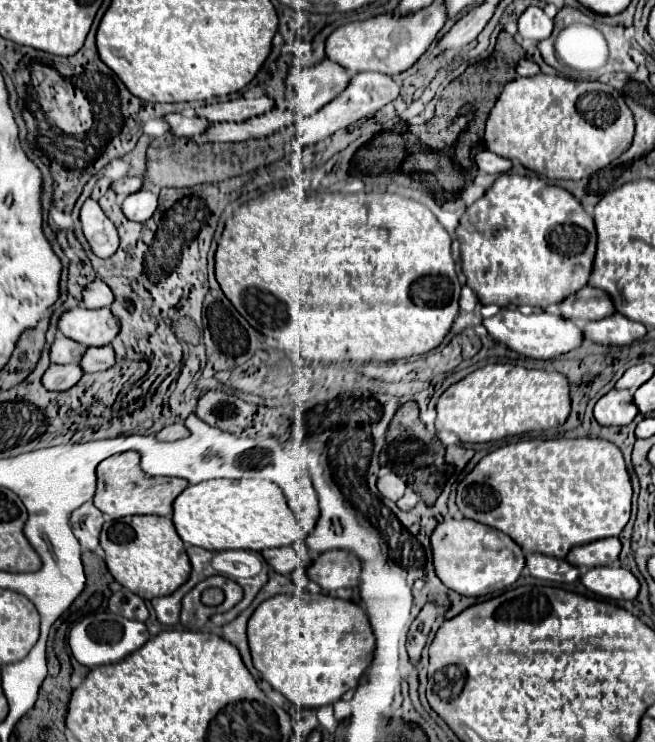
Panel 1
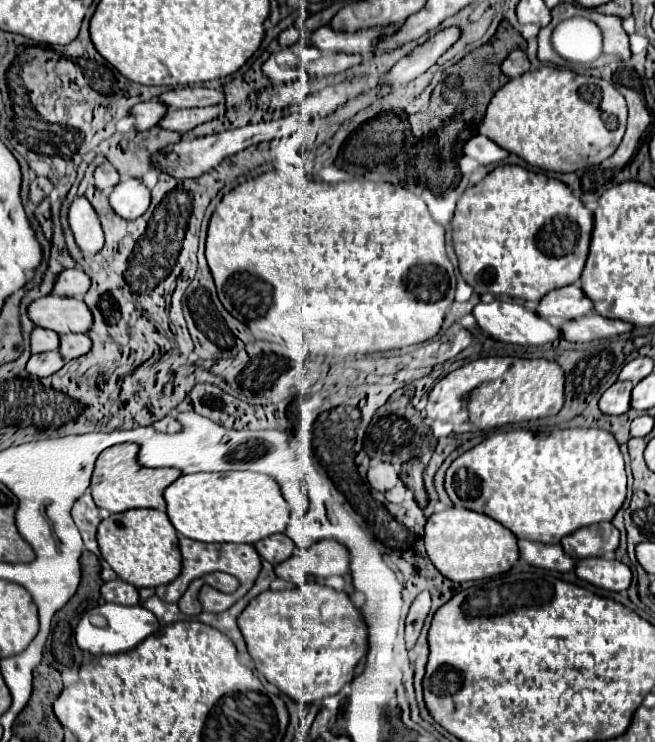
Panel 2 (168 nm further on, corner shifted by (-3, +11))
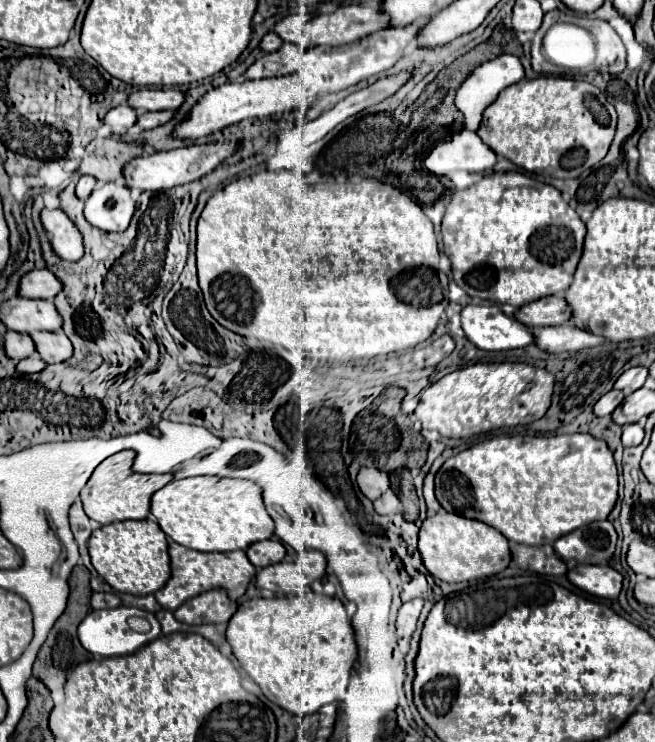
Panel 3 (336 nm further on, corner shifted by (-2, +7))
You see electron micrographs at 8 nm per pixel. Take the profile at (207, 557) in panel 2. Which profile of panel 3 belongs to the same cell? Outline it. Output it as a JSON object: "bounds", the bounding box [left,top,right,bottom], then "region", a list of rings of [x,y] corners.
{"bounds":[155,542,255,610],"region":[[[169,542],[169,556],[171,556],[171,578],[155,594],[157,602],[167,610],[179,608],[179,604],[183,604],[187,598],[193,598],[201,590],[205,592],[205,590],[219,588],[219,586],[227,588],[227,594],[231,600],[239,600],[247,592],[247,586],[255,576],[255,566],[249,562],[249,558],[243,550],[213,554],[213,552],[189,550],[189,548],[183,548],[181,544]]]}

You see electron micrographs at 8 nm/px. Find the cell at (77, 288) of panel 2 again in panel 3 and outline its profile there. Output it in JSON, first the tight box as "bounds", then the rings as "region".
{"bounds":[19,270,63,300],"region":[[[33,270],[23,276],[19,296],[53,300],[61,290],[63,290],[63,284],[51,270]]]}

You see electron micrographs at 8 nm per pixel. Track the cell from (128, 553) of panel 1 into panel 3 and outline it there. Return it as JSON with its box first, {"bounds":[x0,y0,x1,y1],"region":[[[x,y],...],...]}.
{"bounds":[89,520,171,596],"region":[[[125,520],[113,522],[93,530],[89,540],[91,564],[95,570],[111,584],[117,592],[127,592],[135,596],[147,596],[157,592],[171,576],[167,536],[151,520]]]}

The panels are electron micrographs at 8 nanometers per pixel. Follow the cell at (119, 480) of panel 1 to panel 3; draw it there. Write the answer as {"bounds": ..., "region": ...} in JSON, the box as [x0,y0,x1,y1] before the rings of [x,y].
{"bounds":[81,450,173,524],"region":[[[121,450],[109,458],[105,458],[95,472],[91,474],[89,482],[81,490],[81,500],[85,506],[85,514],[91,520],[97,520],[101,524],[117,522],[117,520],[141,520],[151,514],[151,496],[161,490],[165,484],[173,480],[171,474],[139,474],[133,472],[133,450]]]}

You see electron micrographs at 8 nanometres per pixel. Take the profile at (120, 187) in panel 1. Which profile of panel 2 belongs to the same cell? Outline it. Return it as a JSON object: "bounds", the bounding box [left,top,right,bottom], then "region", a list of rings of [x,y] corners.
{"bounds":[94,164,118,194],"region":[[[100,164],[100,166],[96,166],[96,170],[94,170],[94,186],[102,192],[102,194],[108,194],[108,192],[112,192],[112,188],[114,188],[114,184],[118,184],[118,172],[114,170],[114,166],[110,166],[110,164]]]}

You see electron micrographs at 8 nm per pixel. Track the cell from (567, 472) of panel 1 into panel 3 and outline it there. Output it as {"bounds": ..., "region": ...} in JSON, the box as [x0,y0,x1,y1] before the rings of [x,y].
{"bounds":[435,434,619,546],"region":[[[563,434],[563,436],[501,435],[486,438],[479,442],[479,444],[463,450],[461,454],[449,458],[439,468],[439,472],[435,476],[435,494],[437,494],[439,504],[447,512],[455,512],[455,514],[461,514],[465,518],[481,520],[481,522],[497,528],[511,542],[519,542],[519,544],[527,544],[527,546],[537,546],[537,544],[545,544],[545,542],[553,544],[557,538],[577,530],[581,524],[589,524],[593,520],[607,520],[609,512],[613,510],[613,506],[617,502],[617,480],[619,480],[619,474],[617,474],[617,466],[615,466],[615,460],[613,460],[613,452],[609,450],[605,440],[593,438],[591,434]]]}

